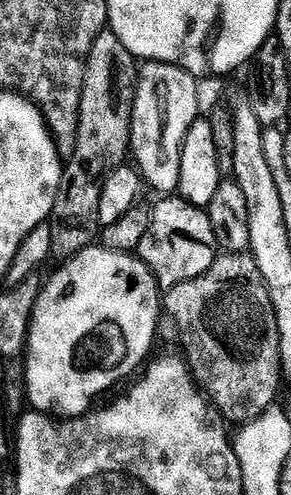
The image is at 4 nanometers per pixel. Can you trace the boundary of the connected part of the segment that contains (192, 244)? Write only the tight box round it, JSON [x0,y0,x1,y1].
[137,196,217,292]

